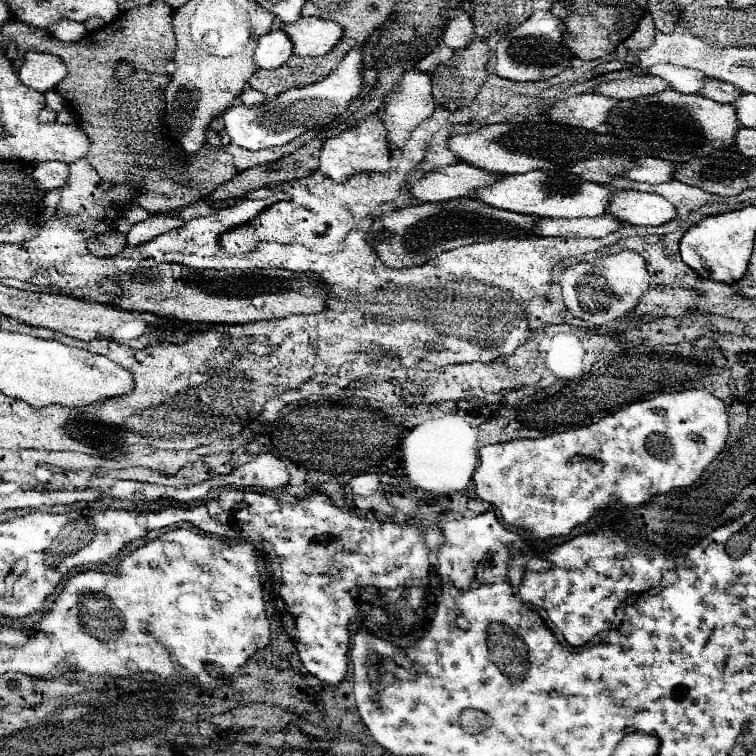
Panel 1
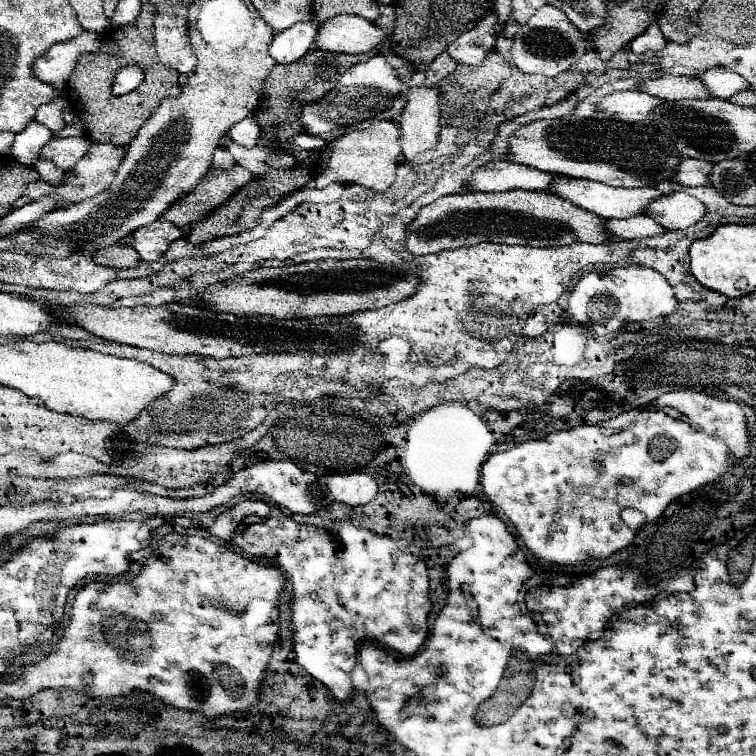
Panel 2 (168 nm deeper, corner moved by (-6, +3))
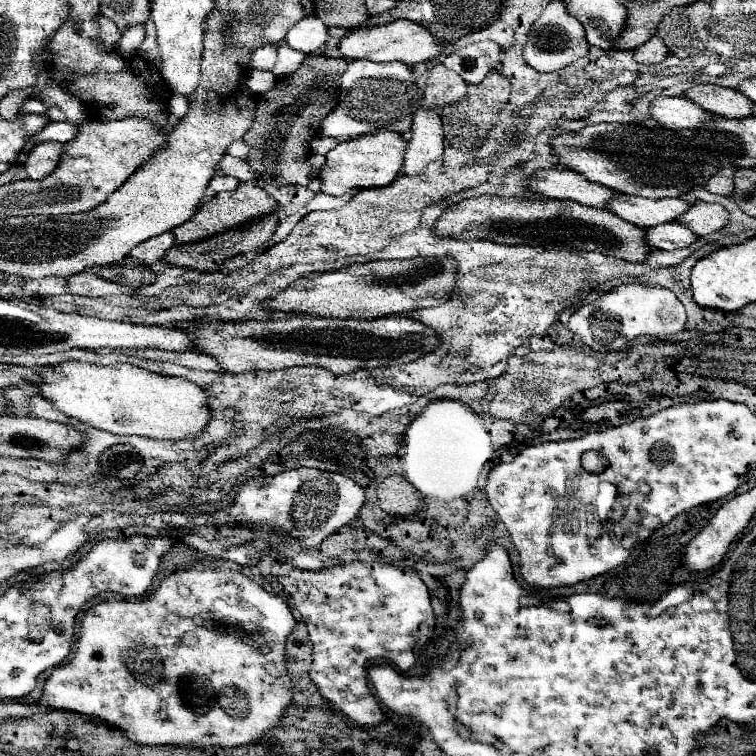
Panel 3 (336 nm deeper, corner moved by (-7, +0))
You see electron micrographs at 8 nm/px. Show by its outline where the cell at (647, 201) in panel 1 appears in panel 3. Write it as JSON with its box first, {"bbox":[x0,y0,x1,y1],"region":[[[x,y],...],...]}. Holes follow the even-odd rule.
{"bbox":[679,201,729,235],"region":[[[697,201],[691,209],[679,219],[681,225],[687,225],[697,235],[709,235],[729,225],[729,213],[719,203],[703,203]]]}

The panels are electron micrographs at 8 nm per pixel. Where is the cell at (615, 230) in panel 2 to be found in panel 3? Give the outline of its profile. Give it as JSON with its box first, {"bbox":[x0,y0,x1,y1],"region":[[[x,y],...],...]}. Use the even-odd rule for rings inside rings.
{"bbox":[647,223,699,251],"region":[[[671,223],[671,225],[659,225],[655,229],[647,229],[647,243],[655,249],[665,249],[665,251],[675,251],[683,247],[691,247],[699,237],[691,233],[681,223]]]}

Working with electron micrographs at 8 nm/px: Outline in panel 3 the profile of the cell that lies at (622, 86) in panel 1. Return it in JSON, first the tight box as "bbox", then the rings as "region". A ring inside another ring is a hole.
{"bbox":[687,85,753,119],"region":[[[697,85],[687,91],[687,99],[695,101],[703,109],[727,117],[727,119],[745,119],[753,117],[753,101],[739,93],[737,89],[725,89],[717,85]]]}

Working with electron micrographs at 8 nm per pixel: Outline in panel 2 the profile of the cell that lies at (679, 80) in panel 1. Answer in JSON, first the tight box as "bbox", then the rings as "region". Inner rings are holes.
{"bbox":[696,68,750,100],"region":[[[710,68],[710,70],[700,72],[696,78],[706,86],[706,90],[714,98],[722,98],[722,100],[728,100],[732,94],[736,94],[744,88],[750,88],[750,86],[746,86],[746,80],[742,76],[734,74],[728,68]]]}

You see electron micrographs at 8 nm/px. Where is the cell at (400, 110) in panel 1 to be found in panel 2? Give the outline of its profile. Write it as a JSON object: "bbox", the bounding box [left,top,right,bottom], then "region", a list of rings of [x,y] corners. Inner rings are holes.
{"bbox":[400,88,440,160],"region":[[[410,88],[400,120],[400,144],[406,160],[434,148],[440,130],[438,88]]]}

